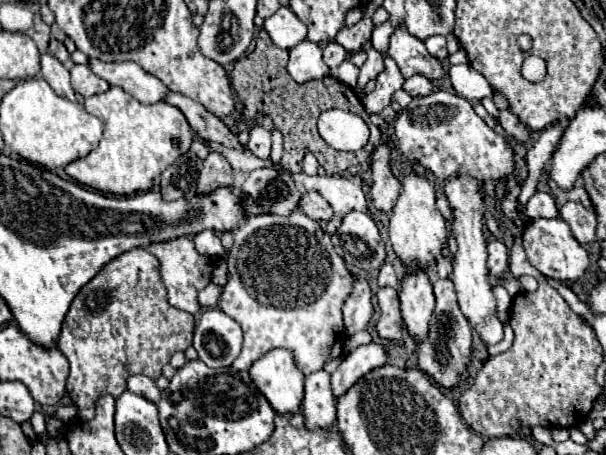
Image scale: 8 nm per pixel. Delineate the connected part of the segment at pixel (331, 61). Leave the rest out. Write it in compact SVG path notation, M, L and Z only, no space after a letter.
M330 41L326 43L326 47L323 49L323 60L328 67L336 67L340 65L344 59L346 59L346 49L342 45L338 45L336 41Z

